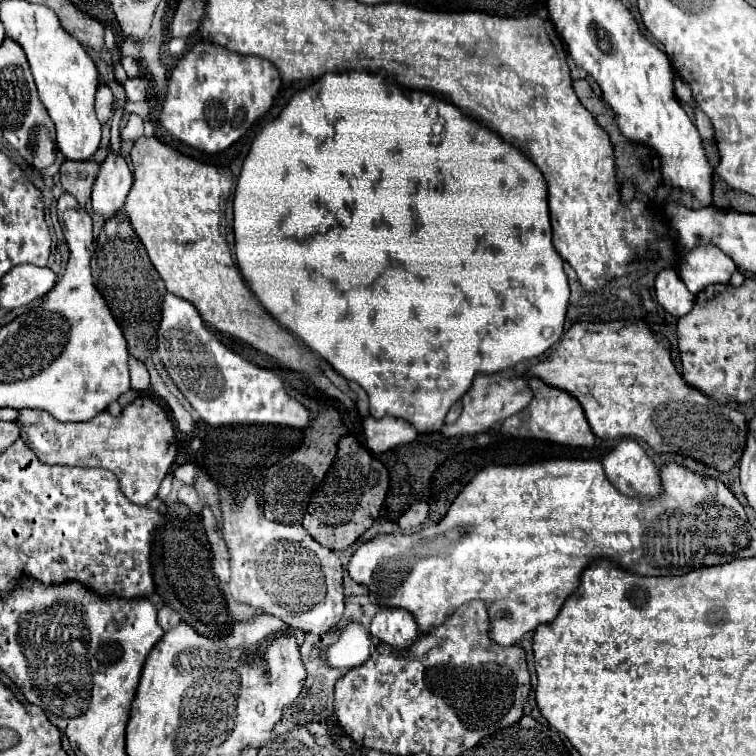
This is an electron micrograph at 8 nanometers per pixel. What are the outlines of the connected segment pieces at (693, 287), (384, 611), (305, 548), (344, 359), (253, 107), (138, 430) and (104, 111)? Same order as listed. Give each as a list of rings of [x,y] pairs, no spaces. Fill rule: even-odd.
[[[696,246],[679,261],[677,274],[691,294],[701,292],[709,284],[727,284],[737,270],[729,256],[715,246]]]
[[[381,608],[377,610],[371,628],[371,636],[397,648],[397,650],[407,650],[415,644],[419,632],[417,624],[413,624],[413,616],[401,608]]]
[[[231,494],[219,502],[223,516],[223,538],[231,552],[229,590],[237,602],[261,612],[281,616],[291,628],[309,634],[327,634],[343,616],[343,568],[339,556],[317,544],[301,524],[279,524],[269,520],[255,496],[243,500]]]
[[[330,72],[325,76],[321,76],[319,80],[315,80],[313,84],[309,84],[305,90],[297,92],[289,104],[283,108],[283,112],[279,114],[277,120],[269,122],[253,140],[253,148],[249,150],[243,168],[241,168],[241,176],[237,182],[237,190],[235,190],[235,224],[233,224],[233,234],[235,234],[235,254],[237,254],[237,262],[241,268],[241,274],[245,276],[245,282],[249,284],[249,288],[253,290],[253,294],[259,298],[259,302],[273,314],[273,318],[289,328],[291,332],[295,332],[313,352],[317,352],[321,358],[325,358],[335,372],[339,372],[345,380],[357,382],[367,394],[369,394],[369,404],[371,404],[371,416],[373,418],[383,418],[383,416],[397,416],[403,420],[409,420],[417,432],[437,432],[443,426],[445,414],[449,412],[449,408],[469,390],[473,378],[477,372],[497,372],[497,370],[507,370],[513,368],[515,364],[519,364],[521,360],[531,360],[541,356],[545,350],[549,350],[563,334],[563,324],[565,324],[567,308],[569,304],[569,283],[565,270],[563,270],[563,258],[555,252],[553,244],[551,244],[551,224],[549,224],[549,208],[547,208],[547,184],[545,178],[541,176],[541,172],[535,168],[535,164],[515,146],[507,144],[499,134],[495,134],[493,130],[481,126],[477,120],[465,116],[457,106],[453,106],[451,102],[443,100],[443,98],[435,98],[427,92],[421,90],[411,90],[405,86],[399,86],[395,82],[385,80],[383,76],[377,74],[367,74],[367,72]]]
[[[199,42],[171,72],[161,124],[169,134],[195,150],[221,152],[237,142],[273,106],[279,90],[281,76],[273,62],[235,54],[211,42]]]
[[[135,398],[127,404],[119,416],[111,416],[107,410],[91,418],[89,422],[59,422],[45,410],[19,410],[15,424],[21,428],[21,438],[35,452],[35,456],[45,464],[73,464],[73,466],[91,466],[111,470],[119,478],[119,488],[133,504],[147,504],[157,496],[161,480],[169,474],[169,468],[177,454],[175,430],[165,410],[155,404],[151,398]]]
[[[99,86],[97,90],[97,100],[95,100],[95,112],[97,112],[97,118],[105,124],[109,118],[111,118],[111,108],[113,108],[113,92],[109,86]]]

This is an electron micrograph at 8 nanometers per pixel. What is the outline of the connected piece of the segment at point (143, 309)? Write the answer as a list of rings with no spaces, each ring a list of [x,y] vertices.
[[[121,210],[113,220],[105,220],[103,234],[97,240],[93,258],[91,258],[91,272],[93,272],[93,282],[99,294],[105,298],[107,306],[111,308],[111,314],[115,316],[117,324],[123,330],[123,336],[127,340],[129,354],[135,356],[137,360],[145,362],[151,374],[151,386],[153,390],[165,398],[165,402],[171,406],[173,416],[177,420],[177,426],[181,432],[189,434],[193,430],[193,420],[191,414],[179,404],[179,400],[167,390],[159,374],[155,372],[151,364],[151,354],[155,352],[155,340],[157,340],[157,328],[161,322],[161,300],[165,296],[165,284],[157,276],[157,270],[153,268],[145,248],[137,240],[137,234],[133,228],[129,228],[129,218]]]

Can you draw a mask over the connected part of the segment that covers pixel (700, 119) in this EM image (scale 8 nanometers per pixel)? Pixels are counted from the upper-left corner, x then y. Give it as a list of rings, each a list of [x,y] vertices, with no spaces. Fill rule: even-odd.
[[[695,110],[695,126],[699,130],[701,140],[713,140],[713,126],[711,126],[709,118],[701,110]]]

